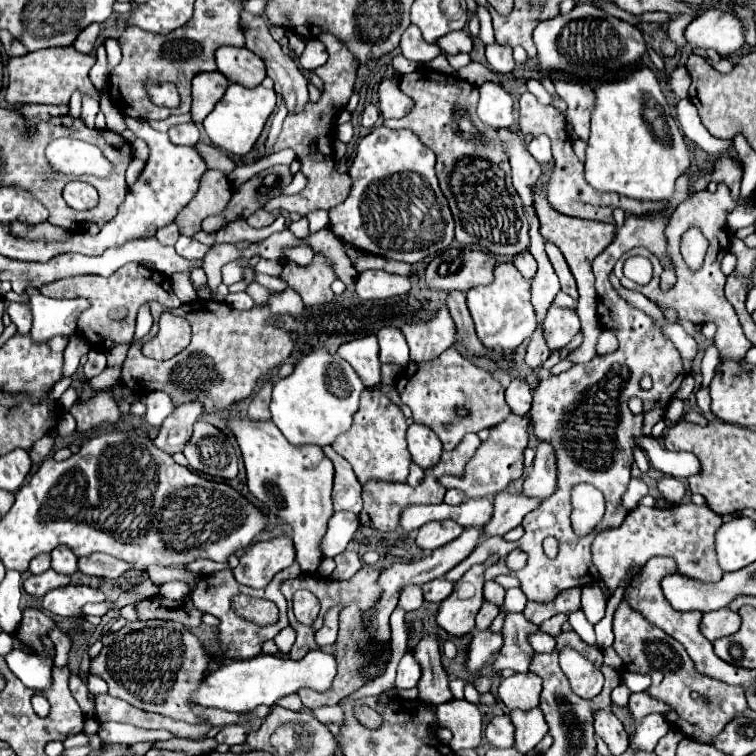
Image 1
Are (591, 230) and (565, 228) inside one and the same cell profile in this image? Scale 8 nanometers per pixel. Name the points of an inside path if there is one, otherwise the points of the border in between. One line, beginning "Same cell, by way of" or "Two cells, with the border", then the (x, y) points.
Same cell, by way of (578, 235)

